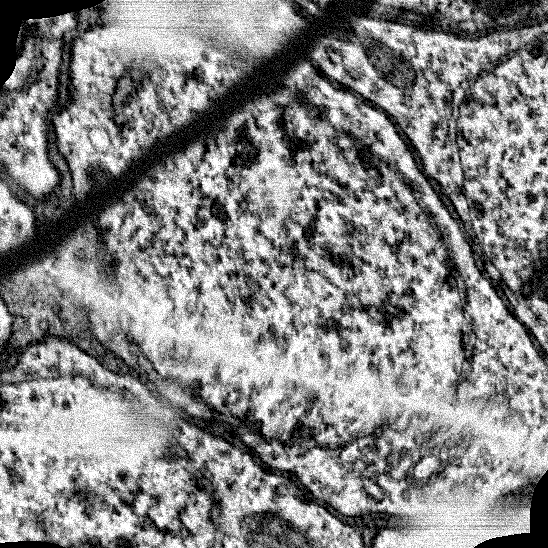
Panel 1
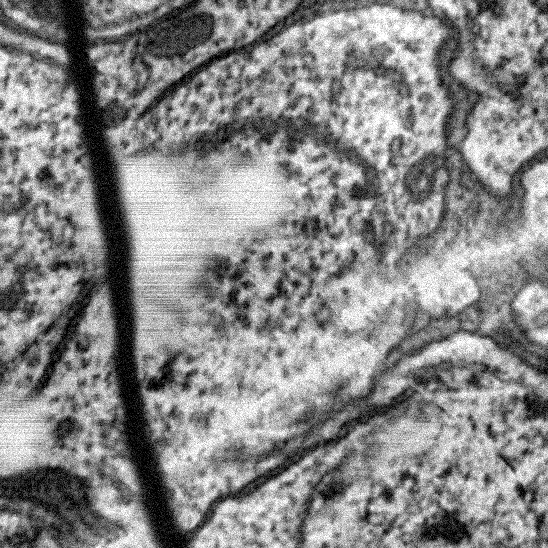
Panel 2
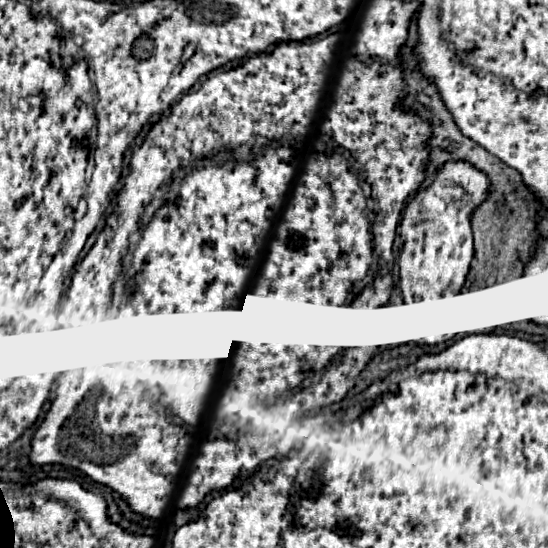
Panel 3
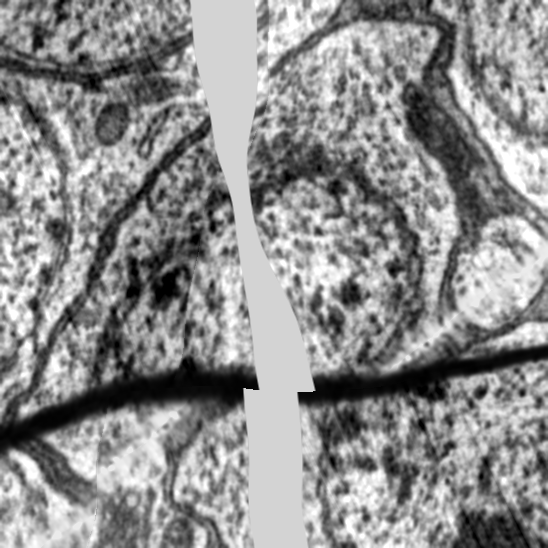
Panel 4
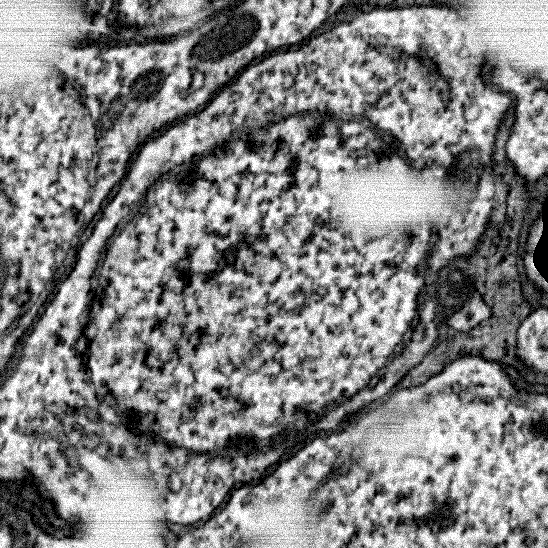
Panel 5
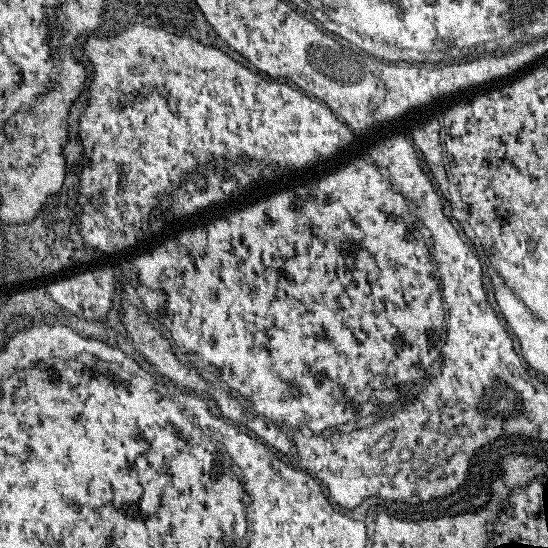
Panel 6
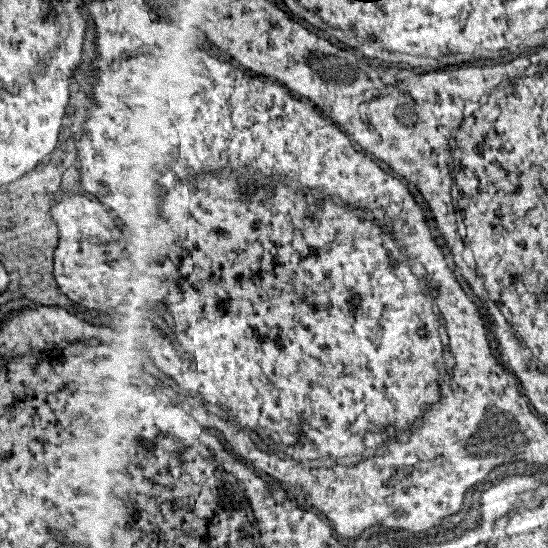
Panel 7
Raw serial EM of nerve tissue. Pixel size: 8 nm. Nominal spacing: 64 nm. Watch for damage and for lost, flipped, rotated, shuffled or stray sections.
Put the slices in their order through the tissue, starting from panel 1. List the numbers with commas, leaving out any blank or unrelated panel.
1, 5, 2, 6, 7, 3, 4

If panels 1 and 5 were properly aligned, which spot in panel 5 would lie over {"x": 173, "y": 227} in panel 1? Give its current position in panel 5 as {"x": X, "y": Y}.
{"x": 366, "y": 247}

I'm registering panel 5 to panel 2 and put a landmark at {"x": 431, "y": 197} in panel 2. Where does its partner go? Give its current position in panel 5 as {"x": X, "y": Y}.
{"x": 468, "y": 200}

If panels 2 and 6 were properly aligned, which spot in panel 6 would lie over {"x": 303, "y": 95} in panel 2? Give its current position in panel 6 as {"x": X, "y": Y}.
{"x": 209, "y": 122}

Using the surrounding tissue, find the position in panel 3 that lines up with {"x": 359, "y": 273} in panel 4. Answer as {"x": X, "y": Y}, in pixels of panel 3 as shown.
{"x": 309, "y": 225}

